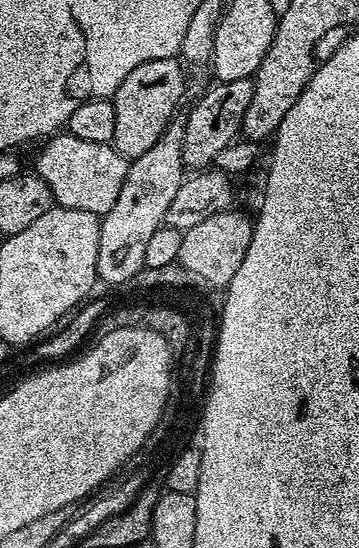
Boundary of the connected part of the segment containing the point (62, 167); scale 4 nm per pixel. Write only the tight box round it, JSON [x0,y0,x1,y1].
[35,134,130,217]

